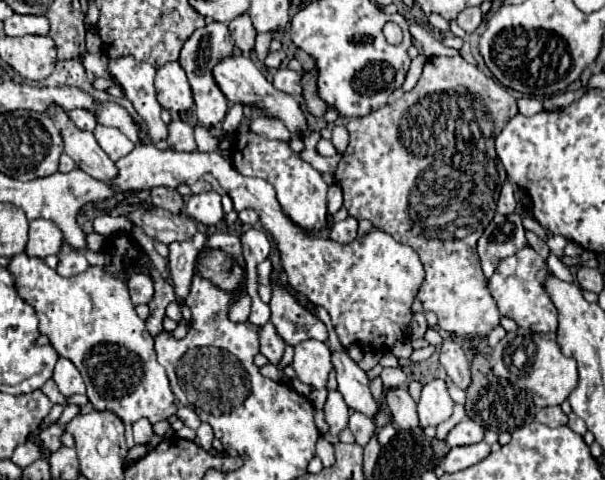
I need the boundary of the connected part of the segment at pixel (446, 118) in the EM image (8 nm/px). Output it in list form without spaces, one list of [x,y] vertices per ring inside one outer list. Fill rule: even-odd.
[[[460,55],[430,57],[412,91],[366,117],[348,121],[350,145],[334,173],[344,191],[344,207],[354,219],[372,221],[374,227],[390,233],[398,243],[410,245],[420,255],[426,279],[418,291],[418,299],[426,311],[438,315],[442,329],[468,341],[484,341],[500,325],[498,307],[484,285],[476,241],[492,221],[500,189],[506,181],[506,169],[494,151],[494,139],[516,113],[514,95],[496,79],[486,77],[476,65],[466,63]],[[446,93],[448,99],[442,105],[440,97]]]

